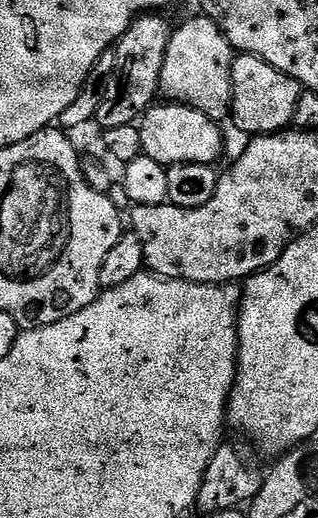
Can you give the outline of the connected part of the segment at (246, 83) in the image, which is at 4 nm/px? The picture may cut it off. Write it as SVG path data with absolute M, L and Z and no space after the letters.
M236 55L231 71L230 123L235 123L248 137L269 136L292 127L301 85L293 78L273 70L269 62L256 56Z

